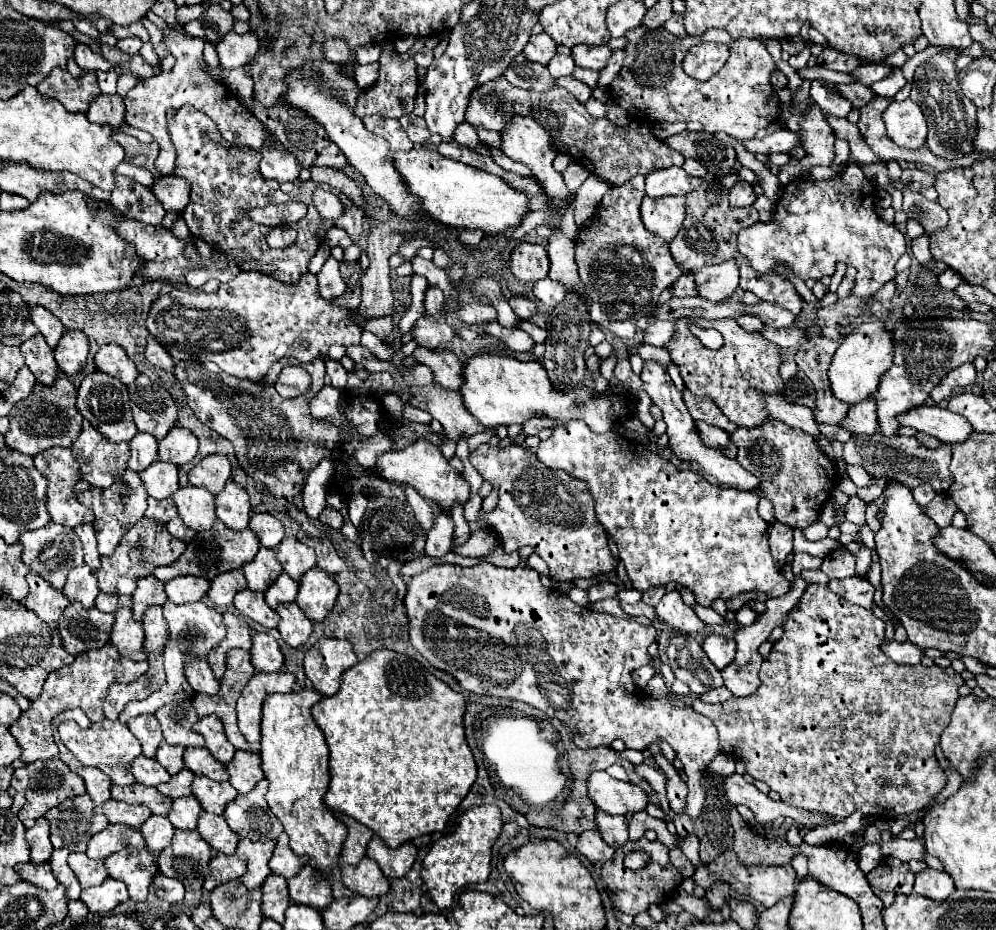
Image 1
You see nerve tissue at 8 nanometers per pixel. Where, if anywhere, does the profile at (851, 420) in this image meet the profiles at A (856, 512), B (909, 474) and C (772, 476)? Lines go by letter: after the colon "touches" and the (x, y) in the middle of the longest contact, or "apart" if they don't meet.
A: apart
B: touches (863, 434)
C: apart

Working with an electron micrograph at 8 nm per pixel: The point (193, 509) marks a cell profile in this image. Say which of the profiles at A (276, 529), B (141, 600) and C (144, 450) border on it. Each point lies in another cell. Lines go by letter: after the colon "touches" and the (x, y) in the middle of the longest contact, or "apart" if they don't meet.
A: apart
B: apart
C: apart

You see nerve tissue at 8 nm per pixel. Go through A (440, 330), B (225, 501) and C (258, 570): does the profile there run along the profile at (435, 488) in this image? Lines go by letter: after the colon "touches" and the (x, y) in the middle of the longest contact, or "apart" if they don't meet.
A: apart
B: apart
C: apart

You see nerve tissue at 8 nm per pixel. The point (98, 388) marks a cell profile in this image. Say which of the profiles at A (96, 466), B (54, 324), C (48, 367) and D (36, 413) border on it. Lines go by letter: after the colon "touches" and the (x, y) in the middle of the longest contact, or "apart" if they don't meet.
A: touches (102, 434)
B: apart
C: apart
D: touches (76, 405)

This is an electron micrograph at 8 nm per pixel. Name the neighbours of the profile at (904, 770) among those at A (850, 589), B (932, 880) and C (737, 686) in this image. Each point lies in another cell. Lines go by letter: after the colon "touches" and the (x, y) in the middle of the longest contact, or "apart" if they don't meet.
A: touches (846, 599)
B: apart
C: touches (757, 688)

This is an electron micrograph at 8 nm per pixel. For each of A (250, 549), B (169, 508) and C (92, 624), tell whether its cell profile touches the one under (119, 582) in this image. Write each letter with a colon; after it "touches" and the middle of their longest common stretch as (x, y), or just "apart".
A: touches (172, 563)
B: touches (154, 519)
C: apart

